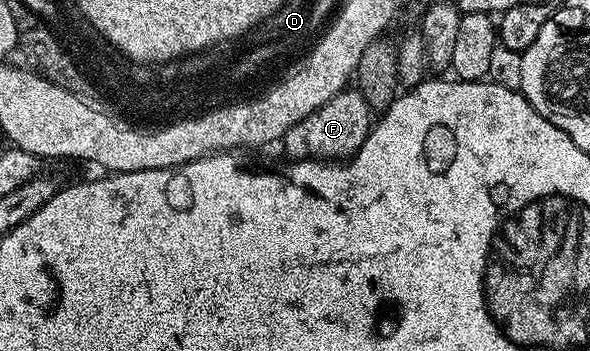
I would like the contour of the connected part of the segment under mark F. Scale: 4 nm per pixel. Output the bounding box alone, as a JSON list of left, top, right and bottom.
[283,90,374,162]

